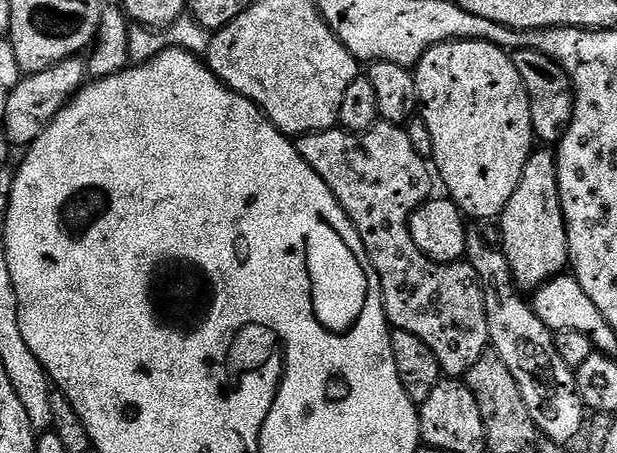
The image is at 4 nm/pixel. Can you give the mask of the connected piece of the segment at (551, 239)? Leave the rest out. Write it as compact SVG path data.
M541 146L530 152L527 166L511 202L507 202L499 217L501 241L499 247L507 262L511 262L511 274L522 293L532 294L542 288L553 276L562 275L569 264L567 226L559 198L557 157L548 147Z

